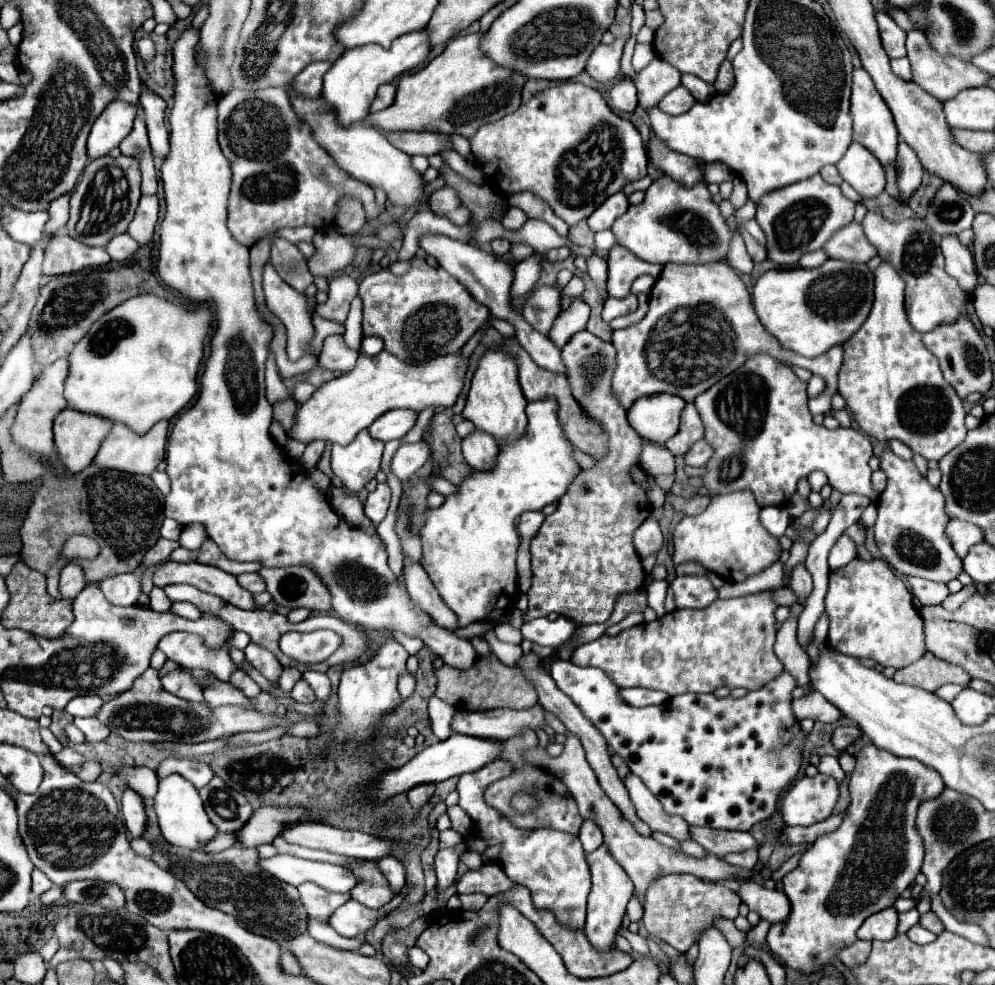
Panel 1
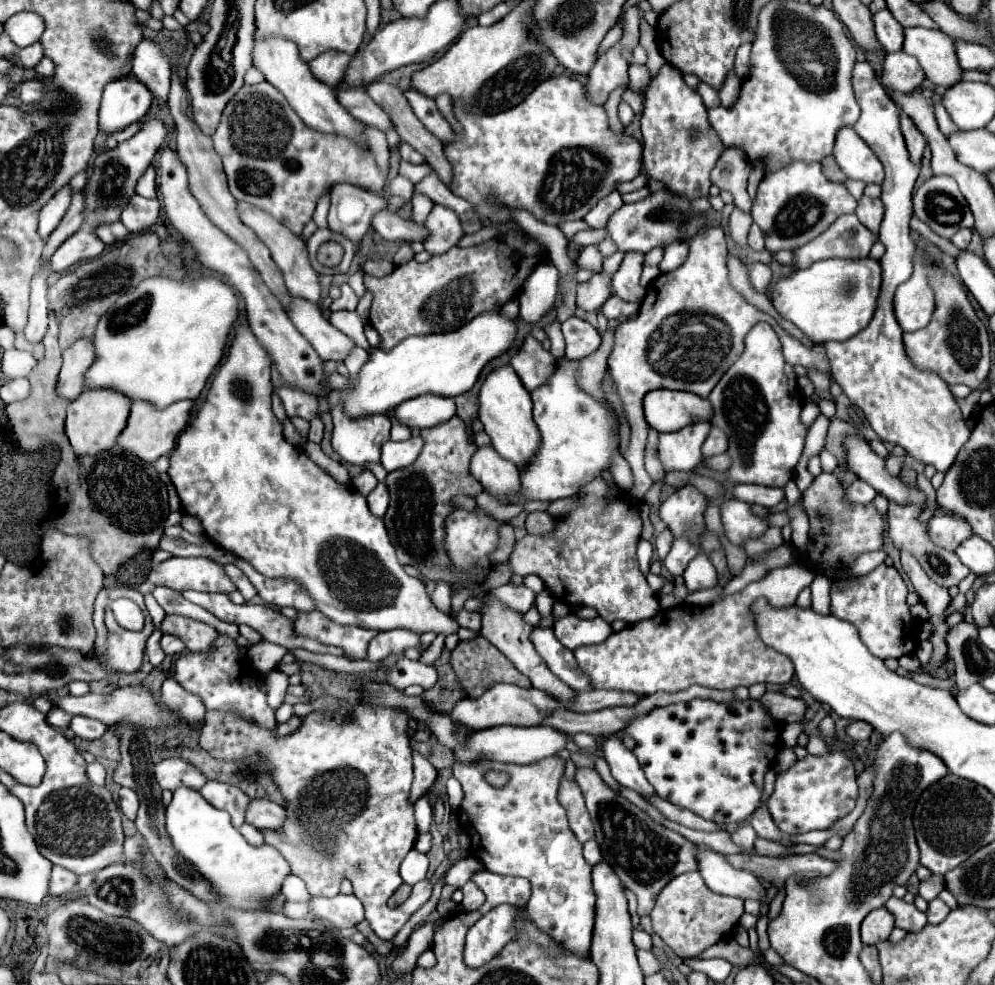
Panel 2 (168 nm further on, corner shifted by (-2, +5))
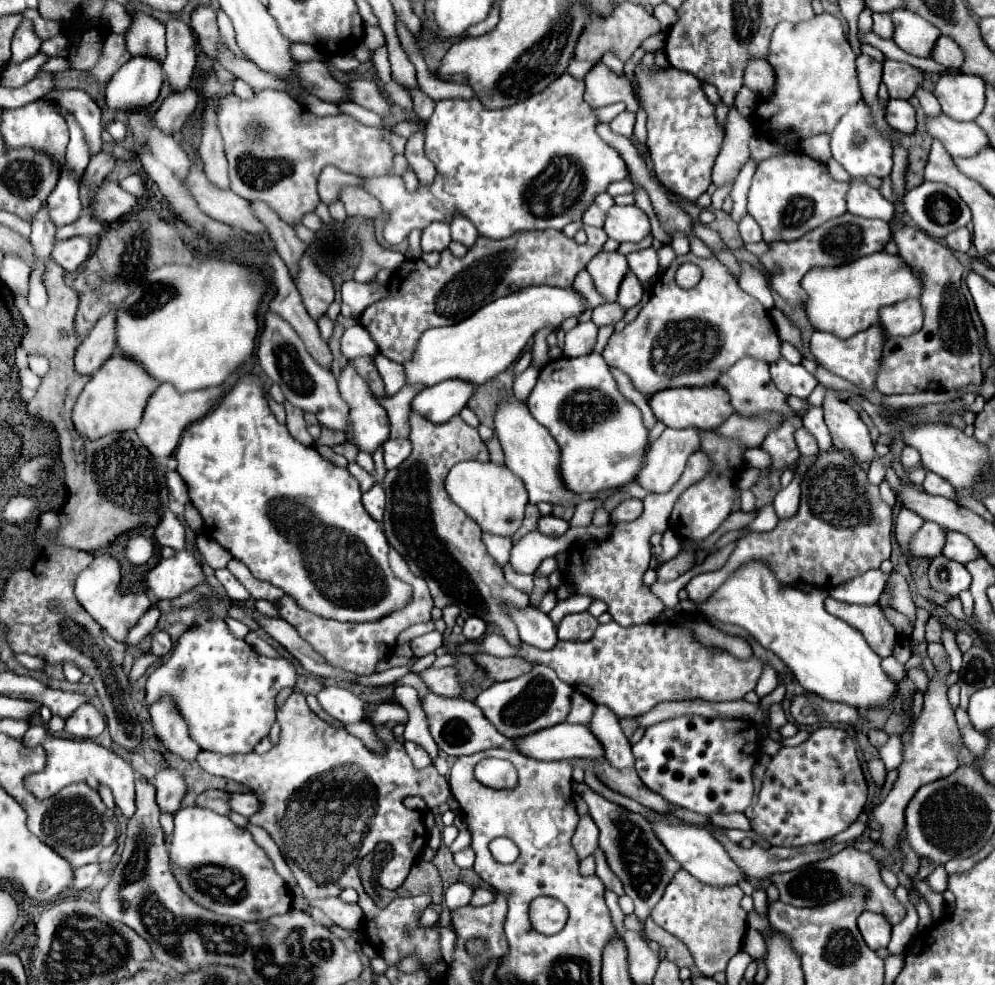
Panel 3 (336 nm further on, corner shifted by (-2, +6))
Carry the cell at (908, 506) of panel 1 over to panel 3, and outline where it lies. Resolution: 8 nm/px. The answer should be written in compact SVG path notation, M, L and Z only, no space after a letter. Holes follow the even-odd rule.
M936 556L928 568L928 580L934 590L948 596L958 596L962 590L970 588L972 576L964 564L958 564L946 556Z

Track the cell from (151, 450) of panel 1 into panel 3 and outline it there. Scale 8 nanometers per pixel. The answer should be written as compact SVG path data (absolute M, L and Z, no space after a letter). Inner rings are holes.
M162 384L158 390L152 392L152 396L148 398L144 416L140 426L136 428L136 434L140 438L140 442L148 448L148 452L154 458L164 458L164 456L172 456L174 448L178 446L178 440L184 432L186 426L190 426L192 422L200 420L222 396L222 388L206 388L206 390L198 390L198 392L174 392L174 388L170 388L170 384Z

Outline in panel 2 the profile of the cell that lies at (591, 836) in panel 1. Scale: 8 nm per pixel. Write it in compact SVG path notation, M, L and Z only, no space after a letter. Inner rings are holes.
M592 839L592 841L588 841L586 845L584 845L584 859L594 867L594 865L598 865L600 861L602 861L602 855L600 855L600 849L598 849L598 843Z

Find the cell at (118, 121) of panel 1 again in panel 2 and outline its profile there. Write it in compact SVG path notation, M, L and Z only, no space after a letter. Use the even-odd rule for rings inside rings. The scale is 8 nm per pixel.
M134 75L114 79L106 85L98 111L100 129L116 133L126 125L140 121L152 105L152 93Z

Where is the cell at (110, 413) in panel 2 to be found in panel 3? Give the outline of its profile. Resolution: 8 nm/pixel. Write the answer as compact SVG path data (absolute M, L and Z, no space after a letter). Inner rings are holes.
M112 356L84 386L82 394L76 400L74 412L72 412L72 422L74 428L80 436L88 440L98 440L106 434L112 432L128 432L134 430L140 424L144 406L146 406L146 396L160 384L154 384L134 360L126 360L124 356Z

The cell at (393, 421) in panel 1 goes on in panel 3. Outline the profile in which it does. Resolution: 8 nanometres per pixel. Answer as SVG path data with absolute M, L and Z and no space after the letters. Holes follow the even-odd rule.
M446 380L446 384L438 384L438 388L424 388L422 392L418 392L410 406L426 420L434 424L444 424L452 416L460 414L472 390L474 386L462 384L462 380Z

